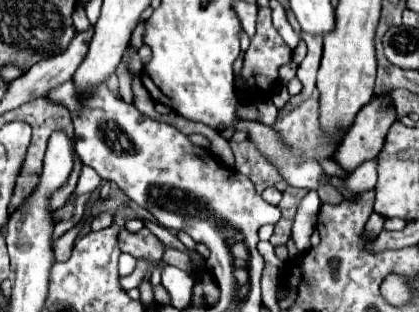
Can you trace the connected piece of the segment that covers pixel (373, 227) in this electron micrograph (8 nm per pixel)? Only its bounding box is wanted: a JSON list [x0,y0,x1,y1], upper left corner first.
[367,213,385,237]

